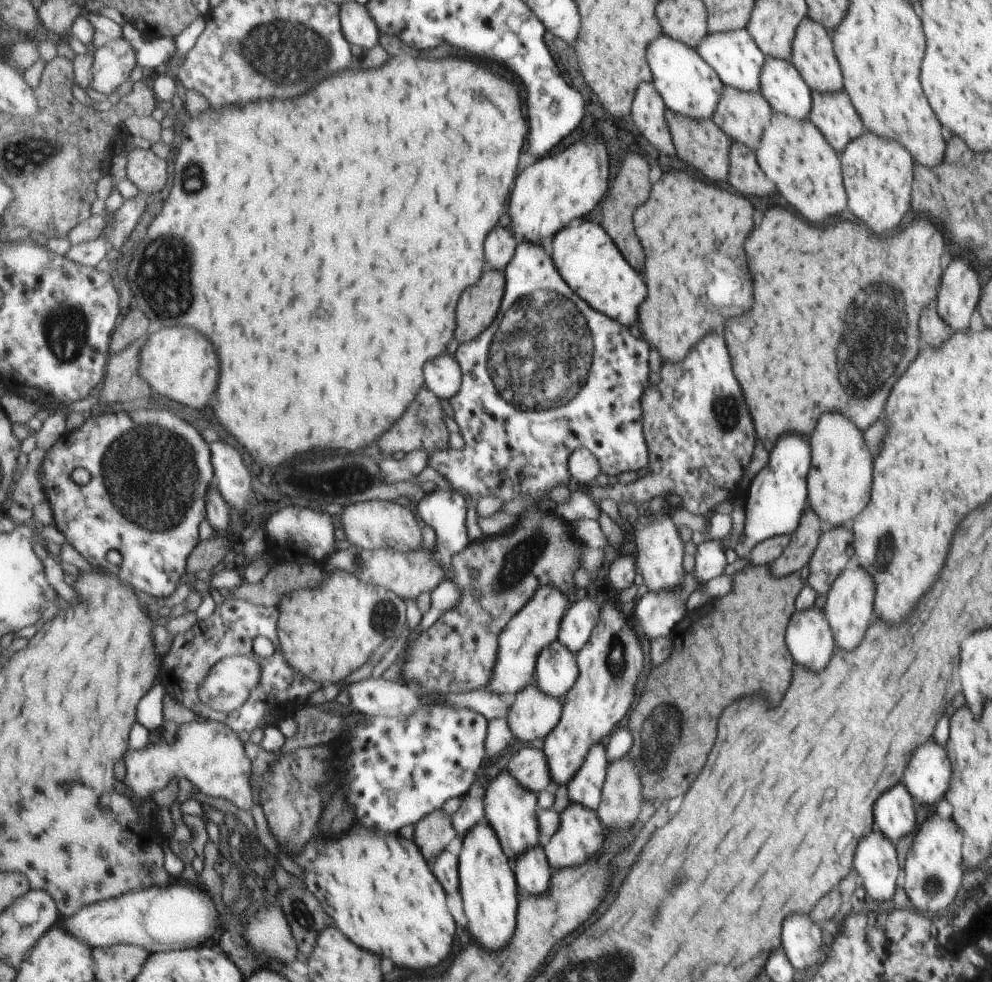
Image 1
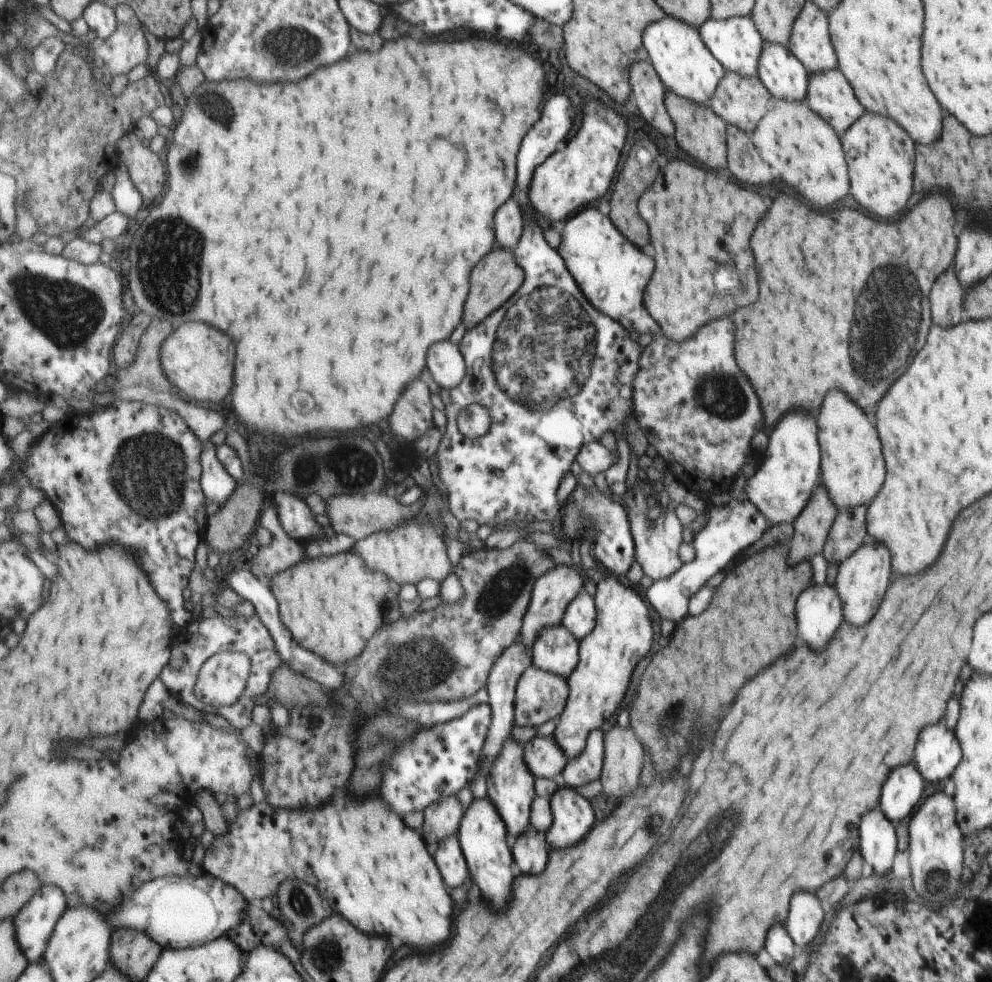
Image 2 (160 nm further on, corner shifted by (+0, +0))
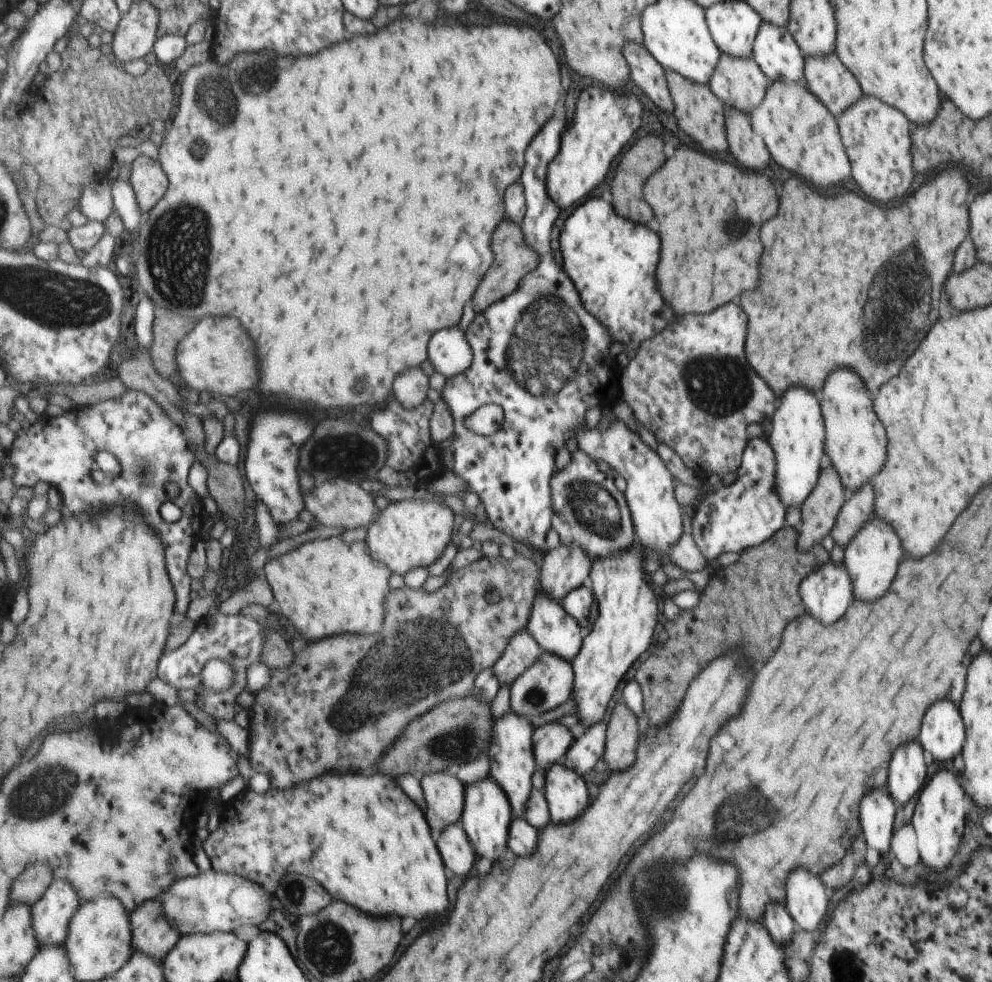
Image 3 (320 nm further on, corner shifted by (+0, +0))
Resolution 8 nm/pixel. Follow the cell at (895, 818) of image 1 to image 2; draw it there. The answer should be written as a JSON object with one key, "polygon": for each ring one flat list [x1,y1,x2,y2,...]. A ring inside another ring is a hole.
{"polygon":[[913,764,897,766,885,780,885,790,881,790,883,814,897,824,919,804,924,786,925,782]]}

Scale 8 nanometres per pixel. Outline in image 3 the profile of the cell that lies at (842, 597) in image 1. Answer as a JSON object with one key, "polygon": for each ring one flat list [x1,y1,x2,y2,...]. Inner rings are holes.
{"polygon":[[873,512,860,530,852,536,851,541,844,546,842,564,849,573,855,598,867,602,879,598,889,588,899,560,901,560,899,538,895,536,893,528,876,517]]}

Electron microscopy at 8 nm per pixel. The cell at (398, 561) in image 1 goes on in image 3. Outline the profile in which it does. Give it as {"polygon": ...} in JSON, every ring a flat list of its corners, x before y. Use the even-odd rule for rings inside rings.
{"polygon":[[441,497,430,500,404,499,391,501,380,511,379,518,369,526,366,541,374,559,387,563,393,573,405,576,417,567,430,567,438,558,441,558,446,546,449,546,449,543,454,540,453,530,455,530,455,514,449,506,443,503]]}

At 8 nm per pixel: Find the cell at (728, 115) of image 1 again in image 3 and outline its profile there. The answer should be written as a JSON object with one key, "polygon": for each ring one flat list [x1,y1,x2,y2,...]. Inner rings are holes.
{"polygon":[[719,53,707,85,722,103,742,113,755,108,765,94,768,76,752,58]]}

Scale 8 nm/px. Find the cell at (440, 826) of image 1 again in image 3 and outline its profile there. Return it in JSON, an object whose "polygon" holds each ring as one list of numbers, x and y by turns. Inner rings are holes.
{"polygon":[[441,771,422,778,426,796,426,817,435,839,455,823,461,823,466,803,464,782,452,771]]}

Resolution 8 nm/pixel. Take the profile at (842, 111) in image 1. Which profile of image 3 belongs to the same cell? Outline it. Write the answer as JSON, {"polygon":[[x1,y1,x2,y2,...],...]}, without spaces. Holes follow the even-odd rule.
{"polygon":[[834,52,813,55,805,61,804,84,833,116,841,114,861,94,857,80]]}

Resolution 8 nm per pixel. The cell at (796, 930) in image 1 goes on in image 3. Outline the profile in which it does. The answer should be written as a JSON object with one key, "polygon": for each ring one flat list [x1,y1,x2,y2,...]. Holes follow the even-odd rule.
{"polygon":[[795,868,785,882,785,910,801,930,818,928,819,920,827,913,825,886,819,876]]}

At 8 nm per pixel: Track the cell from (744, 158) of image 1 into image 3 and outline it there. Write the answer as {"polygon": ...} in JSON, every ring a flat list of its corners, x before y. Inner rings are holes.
{"polygon":[[727,106,724,117,725,138,729,138,729,152,735,162,747,170,761,170,769,162,769,152,763,140,753,134,745,113]]}

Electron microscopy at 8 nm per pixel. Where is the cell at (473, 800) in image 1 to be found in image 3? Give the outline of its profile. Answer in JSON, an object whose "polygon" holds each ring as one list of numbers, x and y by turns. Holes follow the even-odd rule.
{"polygon":[[528,629,517,633,503,656,493,666,501,687,509,685,511,688,517,678,532,667,544,652,544,648]]}

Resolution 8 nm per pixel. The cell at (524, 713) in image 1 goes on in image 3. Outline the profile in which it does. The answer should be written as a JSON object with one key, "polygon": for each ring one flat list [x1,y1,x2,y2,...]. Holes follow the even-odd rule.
{"polygon":[[545,651,532,667,529,667,512,684,512,710,526,717,549,712,565,704,575,693,576,672,573,663,561,655]]}

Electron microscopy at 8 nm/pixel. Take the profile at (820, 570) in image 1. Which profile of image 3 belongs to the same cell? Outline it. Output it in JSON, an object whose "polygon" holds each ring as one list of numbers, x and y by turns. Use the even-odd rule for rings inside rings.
{"polygon":[[871,482,861,485,849,493,849,498,841,506,840,514,830,530,830,536,837,546,844,548,852,536,859,531,875,509,875,490]]}

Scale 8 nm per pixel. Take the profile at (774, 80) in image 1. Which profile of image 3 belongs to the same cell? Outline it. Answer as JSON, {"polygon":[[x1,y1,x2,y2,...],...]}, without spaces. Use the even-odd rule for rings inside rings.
{"polygon":[[761,20,751,58,770,80,801,82,804,76,800,47,785,26]]}

